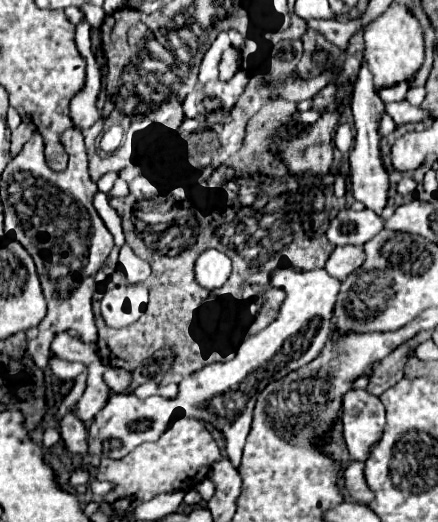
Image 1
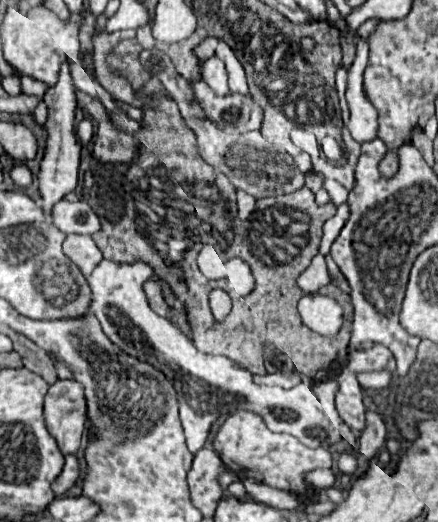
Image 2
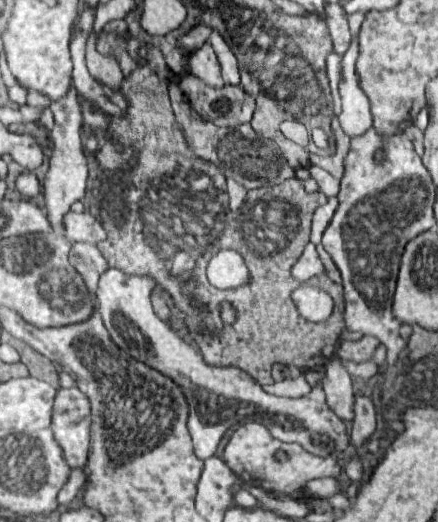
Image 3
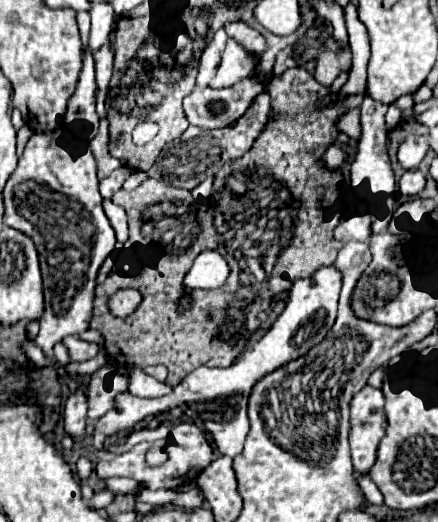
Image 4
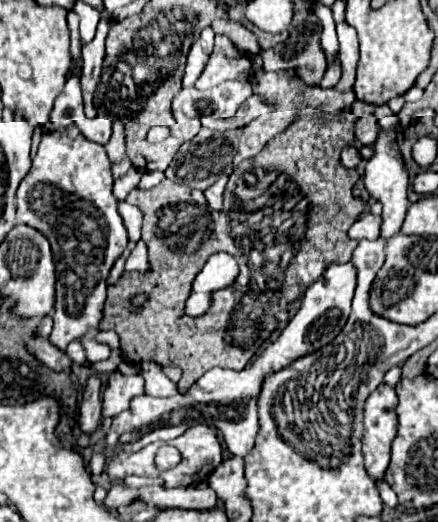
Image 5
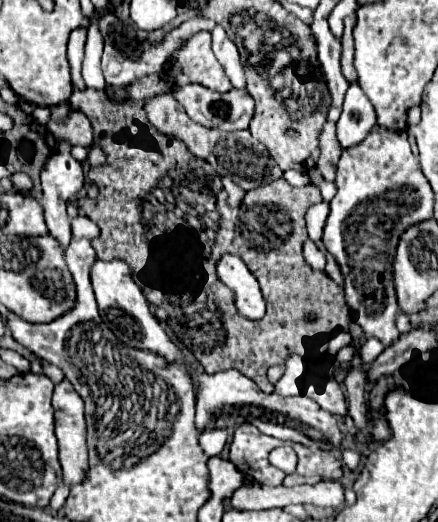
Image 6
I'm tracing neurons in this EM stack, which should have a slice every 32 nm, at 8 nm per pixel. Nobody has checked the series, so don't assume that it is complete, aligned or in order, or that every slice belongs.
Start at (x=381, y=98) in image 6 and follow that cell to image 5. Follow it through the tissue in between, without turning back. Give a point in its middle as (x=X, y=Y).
(x=28, y=47)

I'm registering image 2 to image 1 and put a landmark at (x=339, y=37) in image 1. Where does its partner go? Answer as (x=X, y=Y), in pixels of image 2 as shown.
(x=106, y=47)

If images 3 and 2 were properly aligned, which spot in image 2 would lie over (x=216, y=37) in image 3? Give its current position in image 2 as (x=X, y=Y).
(x=224, y=47)

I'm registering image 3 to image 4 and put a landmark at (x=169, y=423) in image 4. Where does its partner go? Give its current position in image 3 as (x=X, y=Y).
(x=268, y=423)

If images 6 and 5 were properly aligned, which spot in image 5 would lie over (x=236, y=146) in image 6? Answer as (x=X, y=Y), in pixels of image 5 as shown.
(x=213, y=146)

